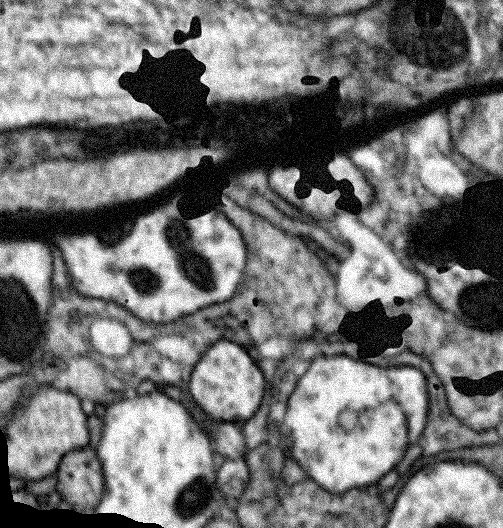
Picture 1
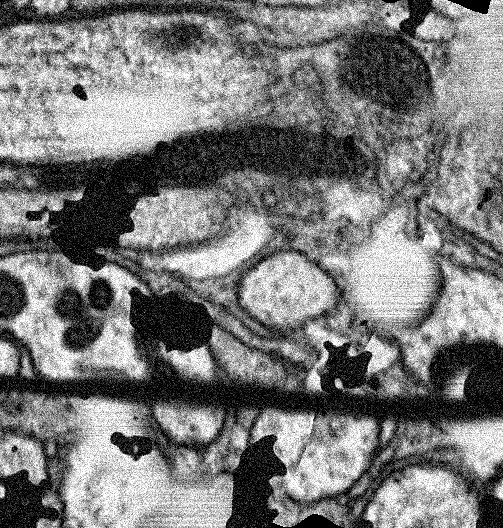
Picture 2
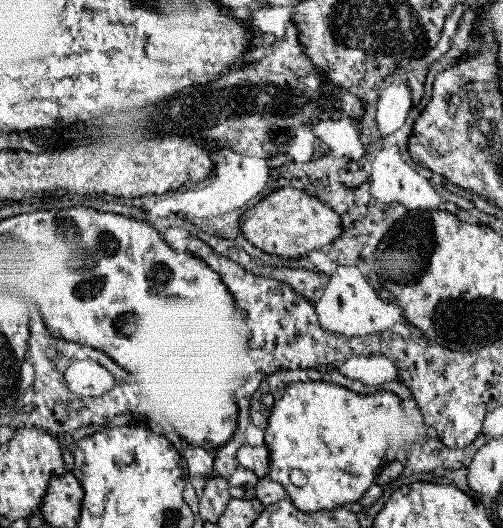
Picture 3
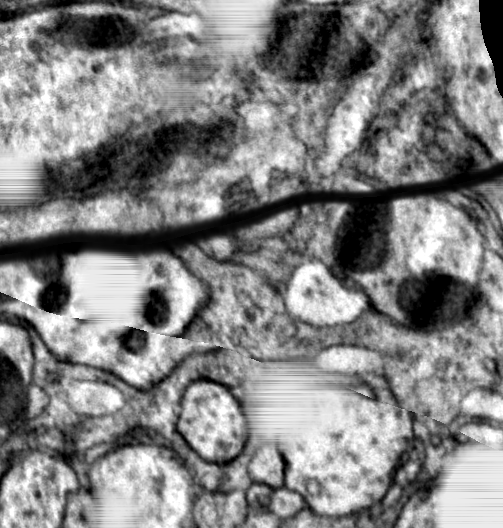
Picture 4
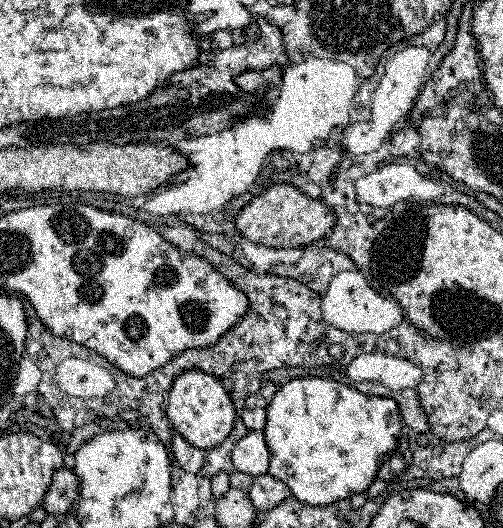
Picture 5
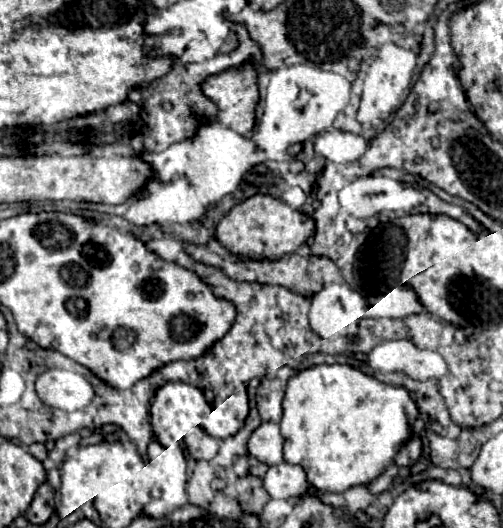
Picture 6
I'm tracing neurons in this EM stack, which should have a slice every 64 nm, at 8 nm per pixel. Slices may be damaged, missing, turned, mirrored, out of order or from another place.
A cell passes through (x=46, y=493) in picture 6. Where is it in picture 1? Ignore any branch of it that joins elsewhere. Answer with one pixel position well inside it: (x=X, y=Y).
(x=82, y=483)

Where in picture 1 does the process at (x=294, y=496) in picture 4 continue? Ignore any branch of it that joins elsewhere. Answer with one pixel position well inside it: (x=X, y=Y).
(x=294, y=474)

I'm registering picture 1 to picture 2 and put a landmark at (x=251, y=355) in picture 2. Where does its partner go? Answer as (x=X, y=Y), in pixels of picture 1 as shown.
(x=283, y=238)

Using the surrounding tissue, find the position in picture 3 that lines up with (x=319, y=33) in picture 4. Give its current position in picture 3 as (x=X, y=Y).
(x=372, y=7)

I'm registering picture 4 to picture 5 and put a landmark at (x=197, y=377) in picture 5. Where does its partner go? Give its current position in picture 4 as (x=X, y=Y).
(x=205, y=386)

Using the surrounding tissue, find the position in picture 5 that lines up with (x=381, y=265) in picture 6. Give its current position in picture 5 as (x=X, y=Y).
(x=398, y=254)

